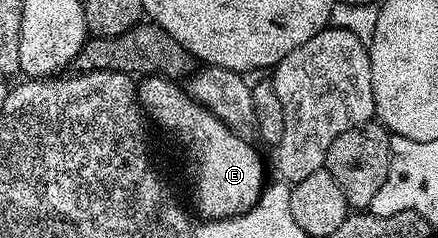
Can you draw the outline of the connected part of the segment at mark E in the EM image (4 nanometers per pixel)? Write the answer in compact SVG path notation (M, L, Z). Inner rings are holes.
M145 76L138 84L138 99L149 121L155 127L157 124L170 139L176 140L177 146L184 151L188 168L192 171L192 200L201 212L201 217L204 220L221 220L250 210L266 187L264 164L260 161L255 146L248 144L252 142L229 129L215 114L193 99L181 85L179 88L176 84L179 83L175 79L166 76Z

